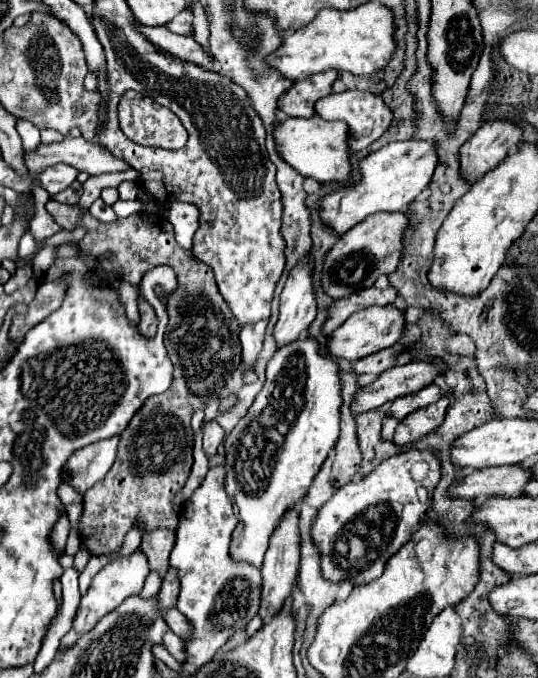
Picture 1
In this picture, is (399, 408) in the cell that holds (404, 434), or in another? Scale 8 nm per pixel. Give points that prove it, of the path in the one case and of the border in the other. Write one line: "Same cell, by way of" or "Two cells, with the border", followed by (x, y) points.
Two cells, with the border (400, 422), (413, 411), (438, 401), (443, 395), (448, 393)

